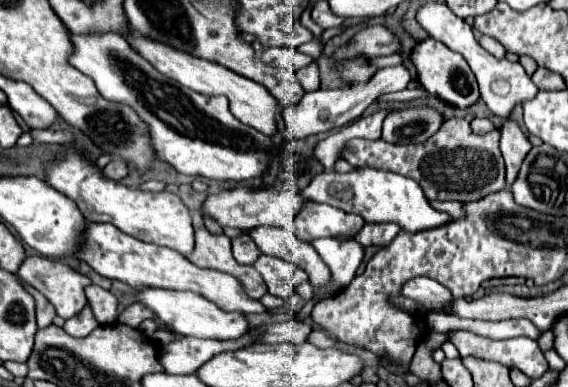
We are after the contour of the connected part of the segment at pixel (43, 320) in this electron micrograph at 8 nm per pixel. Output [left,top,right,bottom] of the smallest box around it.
[22,281,56,329]

